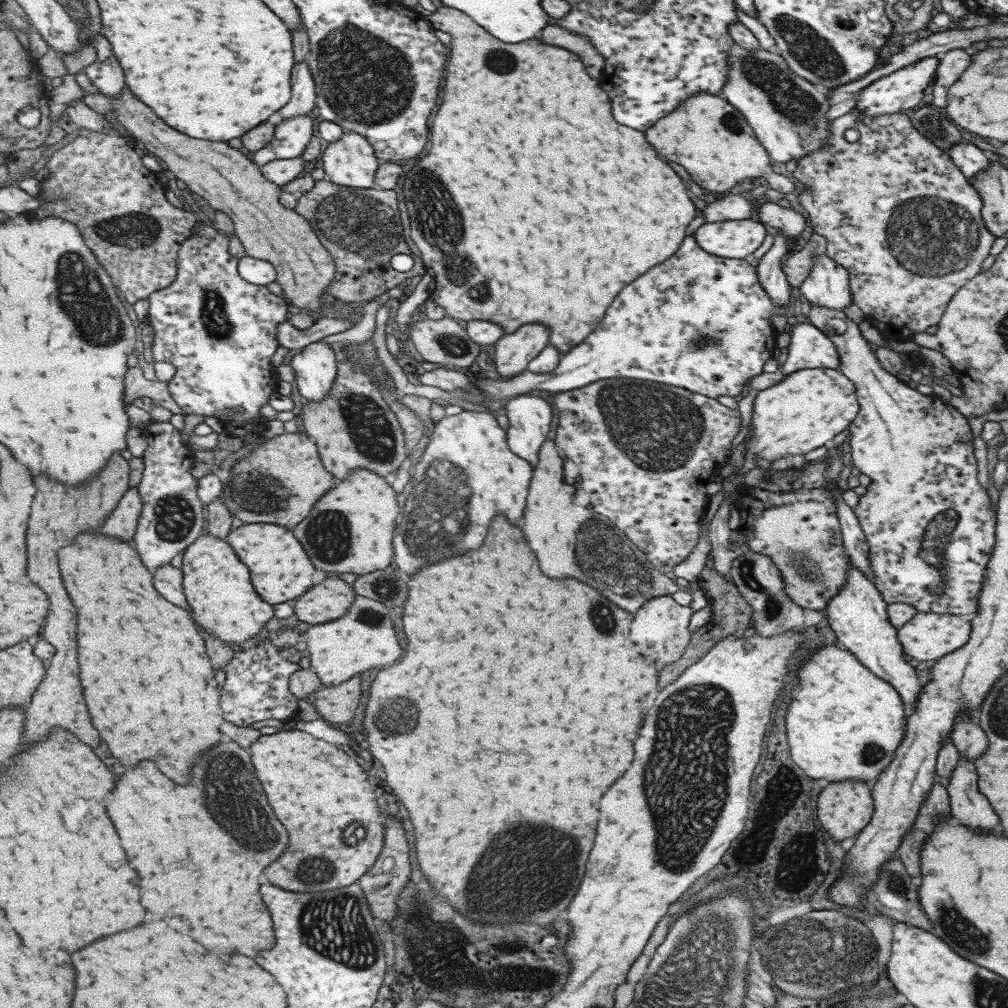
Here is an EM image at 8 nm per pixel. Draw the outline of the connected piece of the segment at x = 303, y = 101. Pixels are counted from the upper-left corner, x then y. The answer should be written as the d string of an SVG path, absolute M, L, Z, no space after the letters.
M307 61L295 64L295 72L291 79L293 95L287 108L283 108L283 118L308 115L317 106L317 85Z

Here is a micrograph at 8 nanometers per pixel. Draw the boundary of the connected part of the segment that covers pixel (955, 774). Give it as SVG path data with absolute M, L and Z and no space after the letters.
M958 757L946 786L950 814L976 831L999 830L997 816L987 800L977 792L977 779L974 763L967 757Z

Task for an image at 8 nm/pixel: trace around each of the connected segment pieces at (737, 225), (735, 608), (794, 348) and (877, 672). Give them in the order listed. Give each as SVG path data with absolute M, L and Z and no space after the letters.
M755 218L704 222L692 234L697 246L721 258L745 259L763 244L767 227Z
M714 568L702 569L698 575L697 582L698 588L703 591L711 607L711 618L705 624L705 627L691 634L683 654L677 660L667 663L658 671L659 688L663 688L668 683L673 682L688 666L691 666L691 664L699 660L708 650L711 650L716 642L719 642L726 636L730 636L731 632L732 636L739 638L750 629L752 608L741 598L741 595L737 592L735 585L729 578L723 578Z
M790 323L787 356L780 373L793 374L803 368L839 370L839 357L833 343L811 323Z
M848 562L848 575L843 588L825 601L826 619L835 638L865 667L881 680L888 682L897 692L905 711L913 711L922 689L922 676L916 676L913 667L903 659L902 646L896 637L886 613L886 602L874 583Z

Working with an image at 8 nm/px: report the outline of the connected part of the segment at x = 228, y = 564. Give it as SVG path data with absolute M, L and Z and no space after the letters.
M212 534L203 535L183 554L184 591L187 602L193 608L193 616L207 633L214 634L223 642L243 644L258 636L275 617L274 605L265 602L251 582L247 564L239 560L235 550Z

